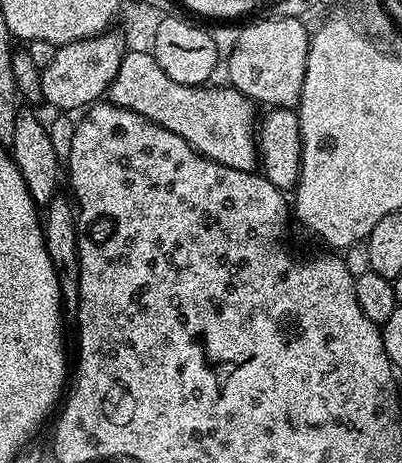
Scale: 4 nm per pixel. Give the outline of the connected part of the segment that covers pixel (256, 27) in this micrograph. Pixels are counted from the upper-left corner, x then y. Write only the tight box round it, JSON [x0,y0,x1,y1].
[225,18,311,108]

